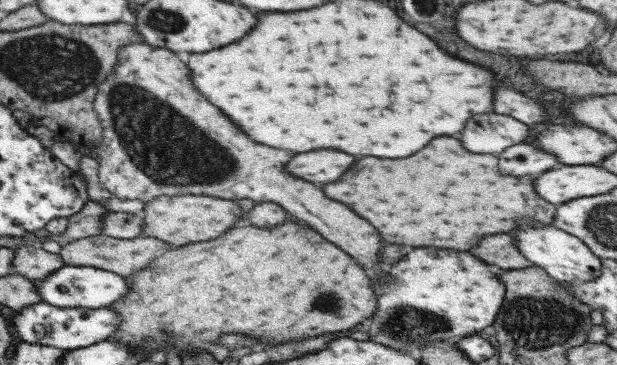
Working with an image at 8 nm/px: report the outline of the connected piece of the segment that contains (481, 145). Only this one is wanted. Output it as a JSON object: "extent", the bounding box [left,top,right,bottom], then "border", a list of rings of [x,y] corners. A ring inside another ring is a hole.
{"extent":[462,114,528,154],"border":[[[480,114],[478,122],[472,118],[462,130],[462,146],[476,154],[500,154],[508,146],[520,144],[528,138],[528,126],[516,122],[512,116]]]}

